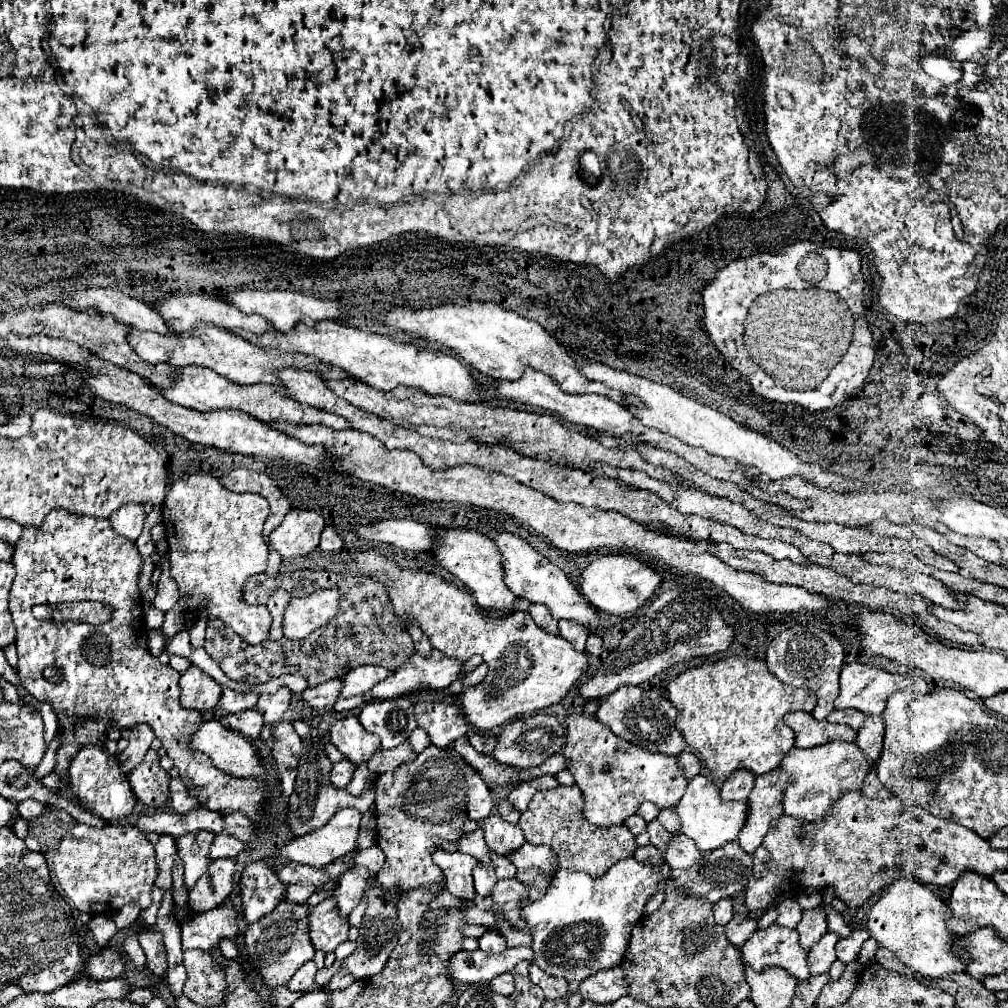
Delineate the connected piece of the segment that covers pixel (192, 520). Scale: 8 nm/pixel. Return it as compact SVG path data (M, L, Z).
M190 475L188 479L176 481L162 505L168 555L172 559L172 577L180 587L180 595L188 595L188 611L198 609L206 597L208 599L208 619L222 619L224 625L232 627L244 641L256 645L268 637L272 617L264 605L246 605L242 601L242 585L254 573L266 571L268 547L262 539L262 525L268 517L268 501L254 493L232 493L220 485L216 477L210 475Z

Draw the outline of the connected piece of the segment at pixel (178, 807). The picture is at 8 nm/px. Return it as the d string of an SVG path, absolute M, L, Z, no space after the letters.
M178 775L170 779L170 803L176 813L188 813L190 809L198 807L194 805L194 797L190 797L190 791L186 785L182 785L182 779Z

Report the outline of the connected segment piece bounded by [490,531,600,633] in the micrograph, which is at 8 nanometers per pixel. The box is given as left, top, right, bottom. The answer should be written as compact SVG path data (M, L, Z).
M492 531L490 539L496 543L496 547L498 547L500 555L502 555L504 581L514 591L516 597L522 597L522 599L526 599L530 603L546 605L558 621L560 619L578 621L580 625L586 627L588 633L600 633L600 629L598 629L600 619L598 619L594 607L576 591L576 587L570 583L570 579L566 577L566 573L562 569L558 569L554 563L550 563L546 557L542 557L536 549L532 549L528 545L526 539L522 539L516 533Z

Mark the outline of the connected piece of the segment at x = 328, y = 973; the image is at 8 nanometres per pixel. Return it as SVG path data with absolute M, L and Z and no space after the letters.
M336 960L332 968L323 967L322 969L319 969L315 977L316 983L320 986L324 986L342 969L342 964L342 961Z

